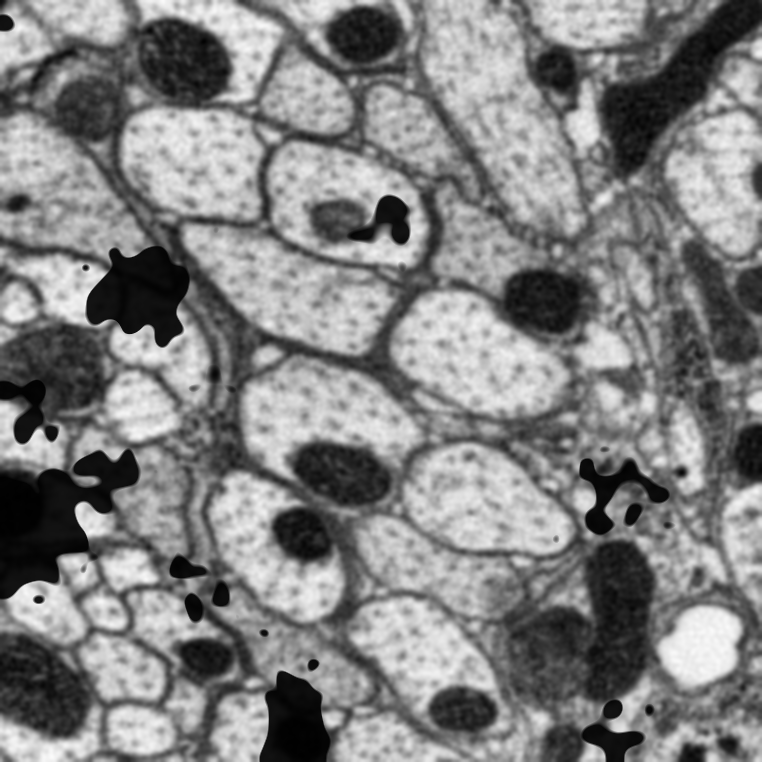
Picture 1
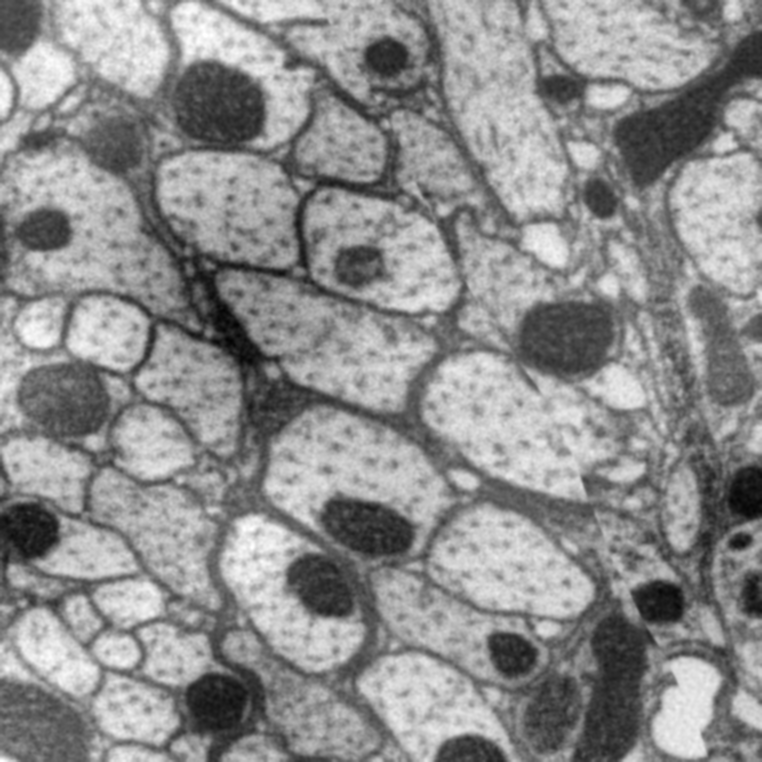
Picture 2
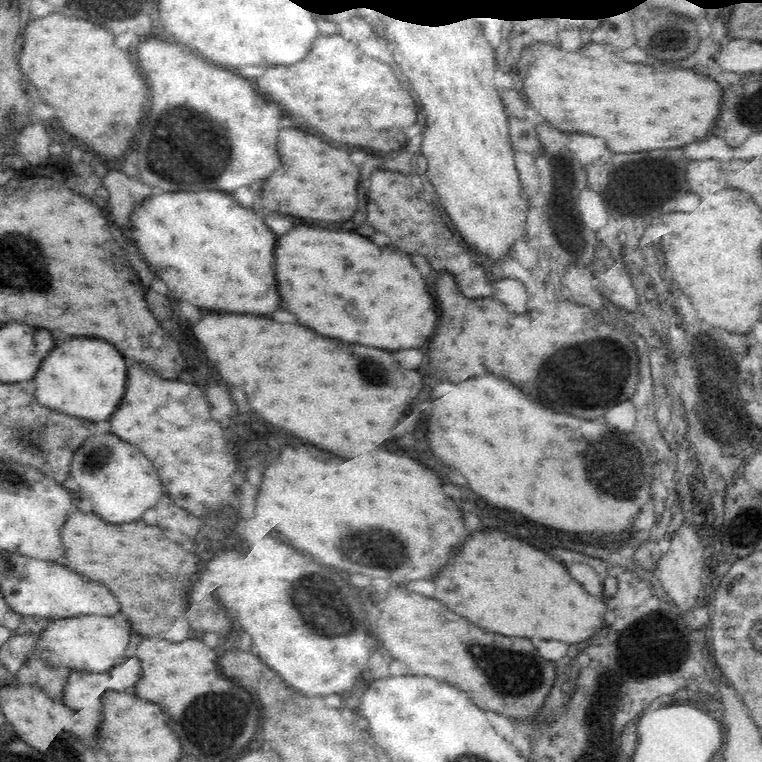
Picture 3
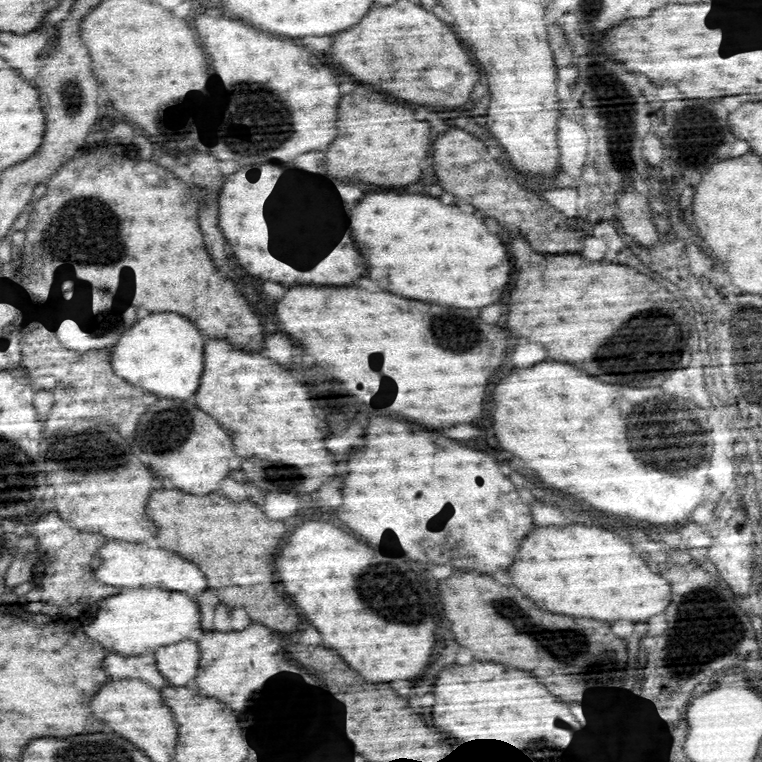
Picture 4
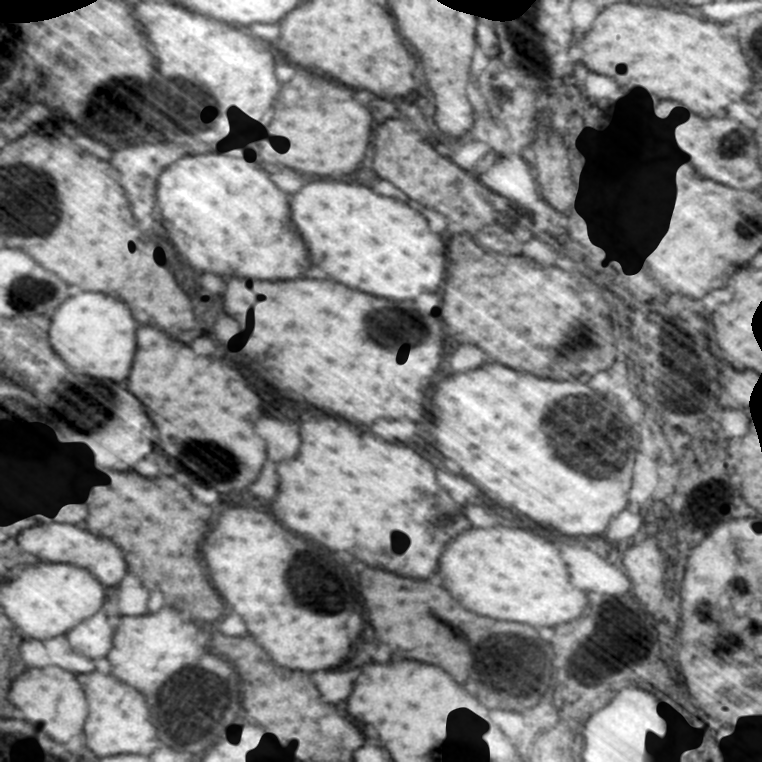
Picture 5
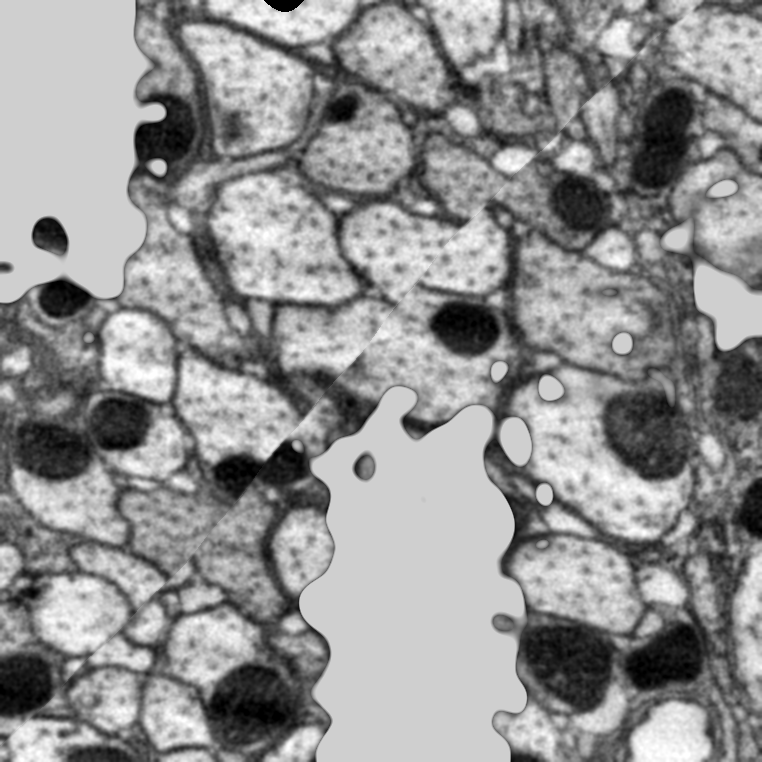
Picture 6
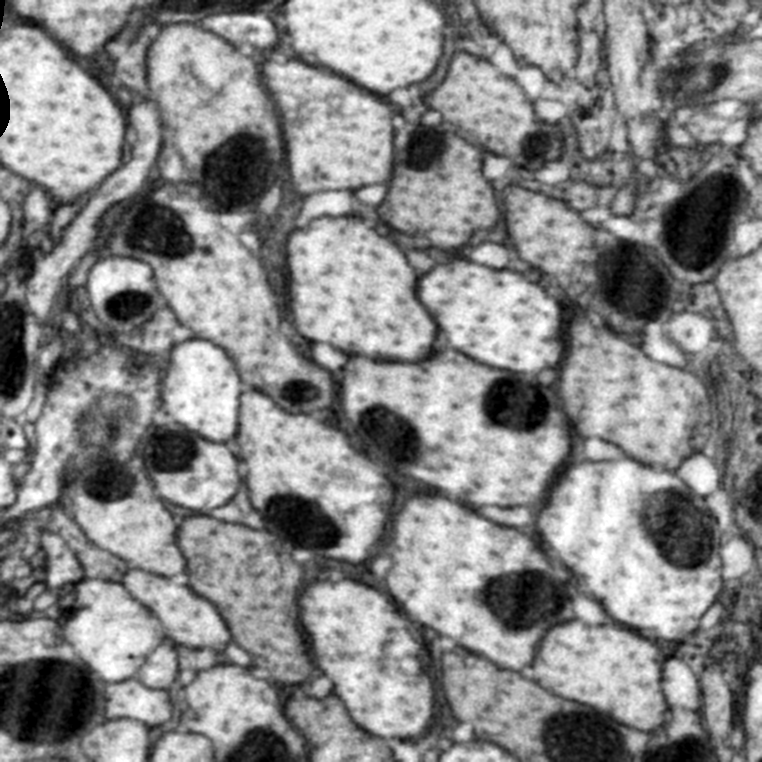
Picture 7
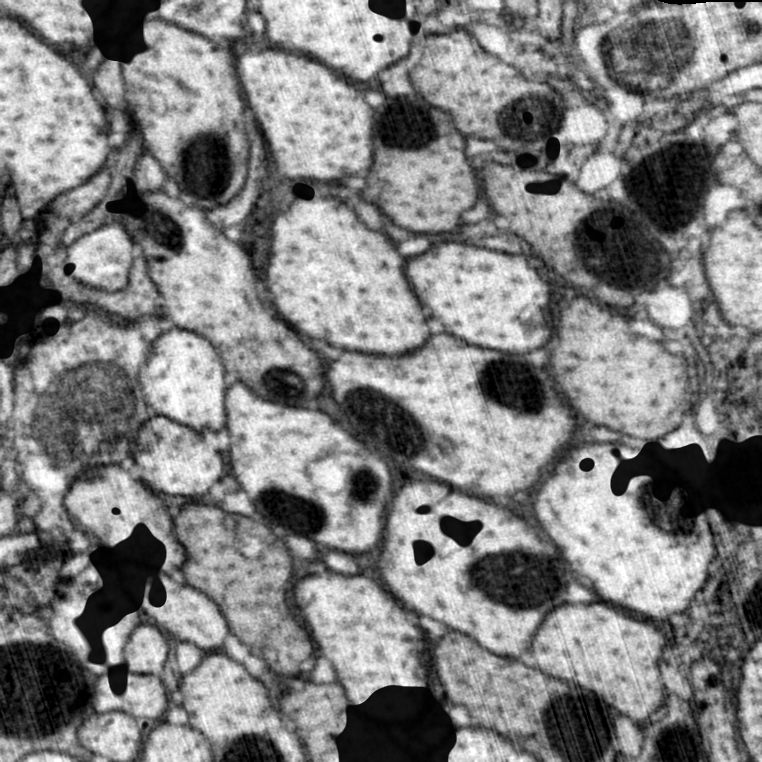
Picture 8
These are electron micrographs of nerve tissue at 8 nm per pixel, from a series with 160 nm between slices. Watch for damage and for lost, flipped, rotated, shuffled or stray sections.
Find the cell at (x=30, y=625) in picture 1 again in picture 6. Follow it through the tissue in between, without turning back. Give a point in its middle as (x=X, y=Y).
(x=110, y=698)

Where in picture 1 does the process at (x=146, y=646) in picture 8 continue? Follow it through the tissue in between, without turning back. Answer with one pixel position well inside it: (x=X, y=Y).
(x=107, y=611)

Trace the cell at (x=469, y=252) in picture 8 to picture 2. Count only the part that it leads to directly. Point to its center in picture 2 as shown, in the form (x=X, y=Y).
(x=417, y=274)

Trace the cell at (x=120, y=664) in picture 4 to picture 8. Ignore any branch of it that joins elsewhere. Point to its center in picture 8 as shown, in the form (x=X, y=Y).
(x=143, y=696)

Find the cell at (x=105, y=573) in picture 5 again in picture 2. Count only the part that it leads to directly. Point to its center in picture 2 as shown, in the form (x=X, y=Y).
(x=25, y=528)

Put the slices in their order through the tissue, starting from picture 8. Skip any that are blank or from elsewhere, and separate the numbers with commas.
8, 7, 6, 5, 4, 3, 2, 1

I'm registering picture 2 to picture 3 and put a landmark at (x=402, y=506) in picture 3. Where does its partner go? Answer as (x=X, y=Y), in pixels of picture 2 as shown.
(x=413, y=491)

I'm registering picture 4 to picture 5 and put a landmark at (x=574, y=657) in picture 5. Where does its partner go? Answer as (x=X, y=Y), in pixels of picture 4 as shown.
(x=666, y=660)

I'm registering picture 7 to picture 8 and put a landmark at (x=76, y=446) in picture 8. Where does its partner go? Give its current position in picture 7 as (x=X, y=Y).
(x=97, y=460)

